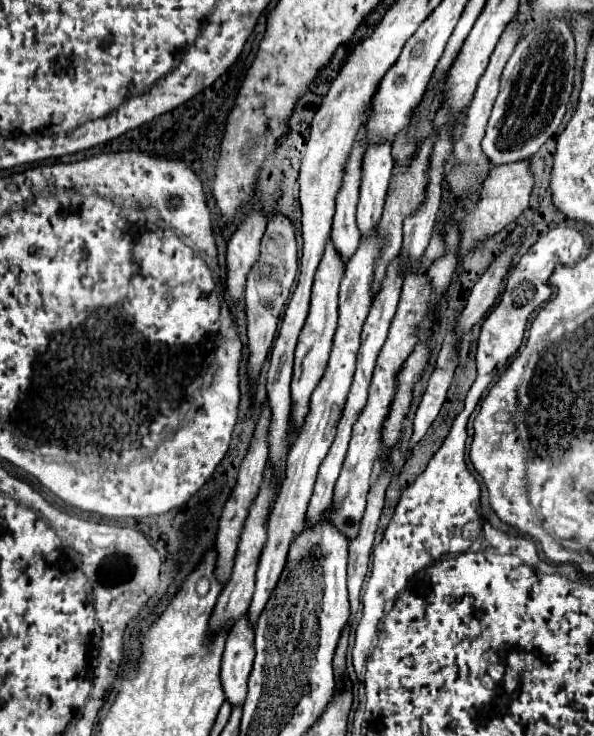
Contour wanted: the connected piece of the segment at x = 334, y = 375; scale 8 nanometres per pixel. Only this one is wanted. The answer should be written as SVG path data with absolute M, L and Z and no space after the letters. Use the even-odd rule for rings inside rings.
M377 233L373 237L363 237L361 247L357 249L353 259L349 259L349 263L345 267L345 277L341 279L341 287L339 287L339 323L337 323L337 331L335 331L335 337L333 337L331 359L329 359L329 365L327 365L327 371L325 371L321 383L317 385L317 389L311 395L311 411L305 419L303 433L297 435L295 443L291 445L289 459L287 459L287 475L285 475L281 491L277 495L269 523L267 523L267 543L265 543L261 559L259 559L255 595L253 595L251 607L247 611L251 625L257 625L257 619L263 613L263 609L265 609L265 605L267 605L271 593L273 593L273 587L277 585L277 581L279 581L279 577L285 569L289 547L305 527L307 503L311 499L317 469L319 469L321 461L325 459L325 455L327 455L327 451L329 451L329 447L335 439L335 429L337 429L337 423L341 419L341 411L343 411L343 405L347 401L347 393L349 393L353 373L355 373L355 359L357 359L357 349L359 349L361 327L363 327L367 313L371 309L369 283L373 281L373 263L377 261L377 251L379 251Z

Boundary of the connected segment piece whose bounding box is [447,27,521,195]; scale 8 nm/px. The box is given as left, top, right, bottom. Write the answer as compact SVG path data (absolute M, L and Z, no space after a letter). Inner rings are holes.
M505 27L491 59L489 59L489 65L483 73L483 77L479 79L479 85L477 85L477 91L473 95L473 101L469 105L469 111L467 111L467 117L465 117L465 123L461 127L461 135L453 147L453 167L449 171L449 183L451 183L451 189L459 195L467 195L477 183L481 183L489 171L489 165L485 161L485 155L481 151L481 139L485 137L485 127L487 127L487 119L489 119L489 113L491 113L491 107L495 103L495 97L499 93L499 77L501 77L501 71L509 59L509 55L513 53L515 45L517 45L517 39L519 39L519 31L509 31L509 27Z

